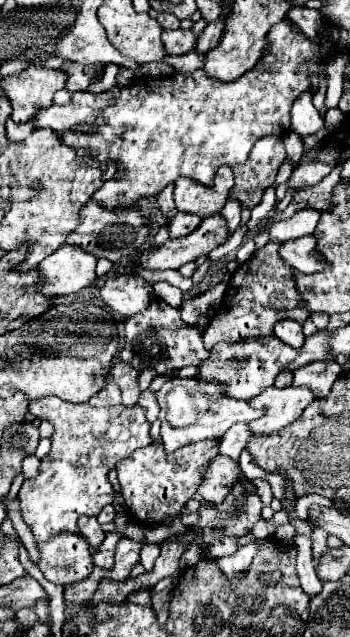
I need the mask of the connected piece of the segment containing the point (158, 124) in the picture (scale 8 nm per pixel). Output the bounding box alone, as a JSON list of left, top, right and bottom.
[36,22,322,210]

